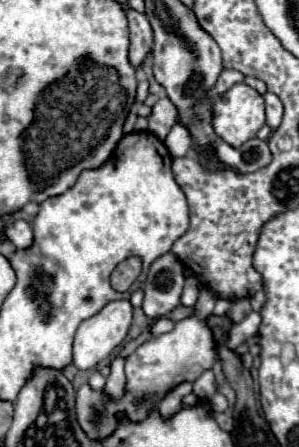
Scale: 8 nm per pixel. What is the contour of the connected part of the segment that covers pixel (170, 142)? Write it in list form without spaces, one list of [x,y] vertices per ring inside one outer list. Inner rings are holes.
[[[175,123],[165,139],[165,145],[169,149],[169,153],[173,157],[185,157],[189,147],[191,147],[191,137],[189,137],[189,131],[181,125],[181,123]]]

